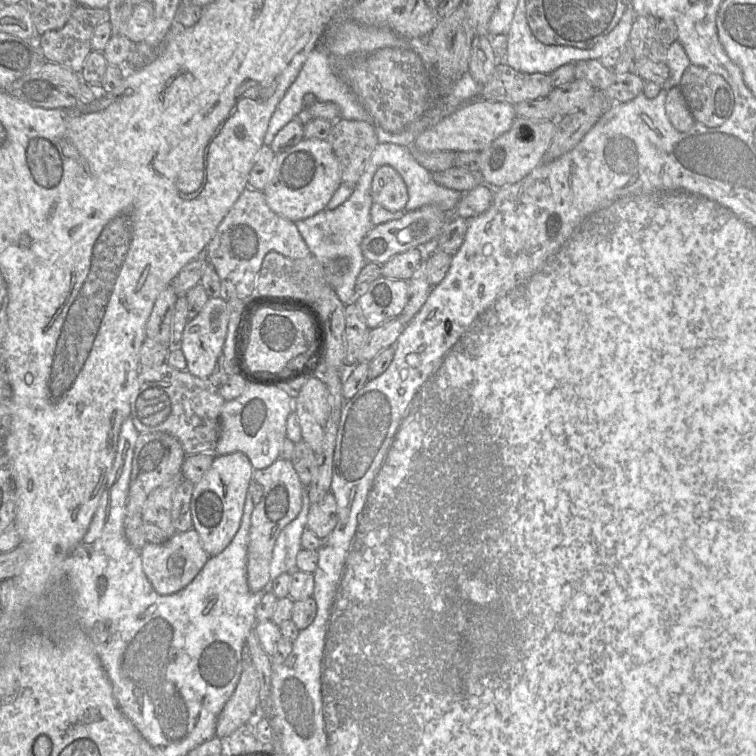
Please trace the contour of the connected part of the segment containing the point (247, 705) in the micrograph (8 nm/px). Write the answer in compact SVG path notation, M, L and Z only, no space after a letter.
M252 663L244 664L239 682L232 696L225 703L223 709L218 715L215 735L220 740L226 740L235 730L237 730L242 725L248 723L249 721L253 721L256 717L264 717L260 715L259 710L258 673Z

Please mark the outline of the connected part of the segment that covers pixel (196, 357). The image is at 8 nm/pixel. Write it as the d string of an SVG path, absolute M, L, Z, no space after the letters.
M209 297L202 310L186 323L181 346L186 362L187 370L201 379L208 379L222 352L229 322L229 309L227 301L220 297Z

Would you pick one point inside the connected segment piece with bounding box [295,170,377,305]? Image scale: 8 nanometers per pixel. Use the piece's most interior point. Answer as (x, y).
(330, 234)

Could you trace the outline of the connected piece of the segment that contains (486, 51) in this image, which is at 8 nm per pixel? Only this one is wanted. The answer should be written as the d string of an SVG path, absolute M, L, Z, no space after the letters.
M475 35L472 40L469 73L481 86L491 77L499 63L490 43L490 35Z

